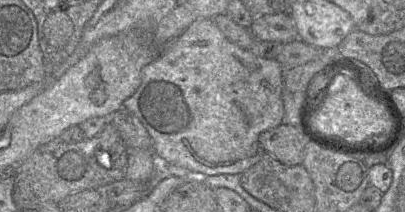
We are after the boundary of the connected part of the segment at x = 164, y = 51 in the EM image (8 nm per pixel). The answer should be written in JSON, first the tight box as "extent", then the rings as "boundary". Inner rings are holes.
{"extent":[122,18,284,177],"boundary":[[[200,18],[194,21],[176,39],[158,48],[158,56],[141,70],[141,84],[136,92],[124,101],[122,109],[137,117],[152,139],[152,151],[160,163],[173,164],[185,168],[195,177],[206,177],[222,174],[241,175],[255,165],[265,151],[259,144],[259,135],[271,128],[284,123],[284,104],[282,99],[284,68],[277,59],[266,59],[253,54],[231,42],[217,27],[213,19]]]}

